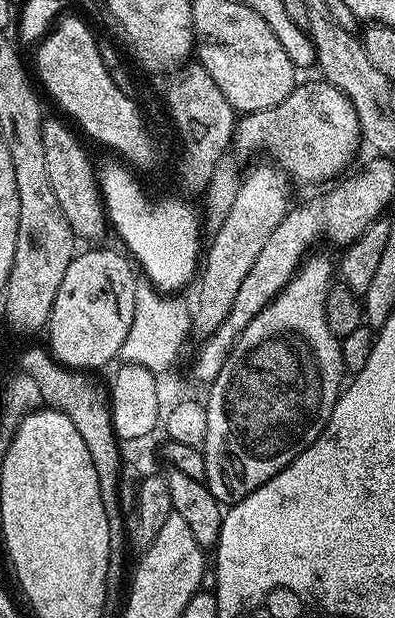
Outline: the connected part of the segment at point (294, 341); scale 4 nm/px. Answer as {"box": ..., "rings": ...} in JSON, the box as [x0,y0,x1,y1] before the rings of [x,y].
{"box":[202,253,346,504],"rings":[[[313,253],[300,263],[299,270],[285,284],[282,292],[278,292],[276,299],[270,304],[266,304],[266,308],[262,308],[262,312],[258,312],[258,316],[254,316],[254,320],[250,320],[246,332],[242,332],[240,339],[232,346],[226,364],[222,364],[222,372],[218,372],[218,376],[210,384],[209,390],[212,391],[209,392],[208,398],[206,397],[208,407],[206,412],[206,440],[202,447],[204,451],[204,478],[209,492],[222,504],[241,502],[246,496],[250,496],[250,492],[262,488],[262,484],[266,484],[266,480],[270,480],[278,472],[282,472],[282,468],[291,464],[303,450],[310,448],[310,444],[314,444],[314,440],[318,440],[322,428],[326,428],[326,424],[334,412],[334,404],[340,399],[340,391],[346,382],[346,371],[340,351],[340,339],[334,336],[334,332],[330,332],[330,324],[326,324],[326,308],[324,307],[328,287],[333,285],[334,282],[334,262],[333,259],[331,262],[324,254],[315,254]]]}

